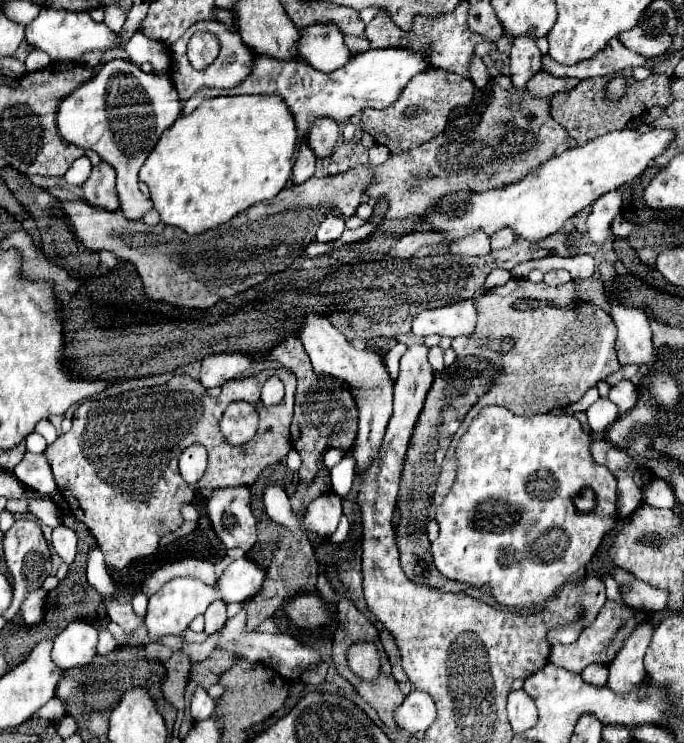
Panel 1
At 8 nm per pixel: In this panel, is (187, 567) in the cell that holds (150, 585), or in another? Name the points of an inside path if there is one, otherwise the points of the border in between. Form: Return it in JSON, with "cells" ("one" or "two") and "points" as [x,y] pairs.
{"cells":"one","points":[[168,572]]}

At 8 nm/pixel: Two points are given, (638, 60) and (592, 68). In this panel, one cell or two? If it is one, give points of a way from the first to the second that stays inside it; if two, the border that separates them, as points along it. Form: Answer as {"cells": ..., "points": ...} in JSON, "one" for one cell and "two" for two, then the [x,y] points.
{"cells":"one","points":[[597,63]]}

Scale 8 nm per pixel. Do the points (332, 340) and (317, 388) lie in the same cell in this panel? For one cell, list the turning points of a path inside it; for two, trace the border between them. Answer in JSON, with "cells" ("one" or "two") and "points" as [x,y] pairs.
{"cells":"two","points":[[297,334],[304,349],[308,352],[314,371],[320,377],[342,378],[349,385],[349,390],[351,390],[357,402],[359,411],[357,426]]}

